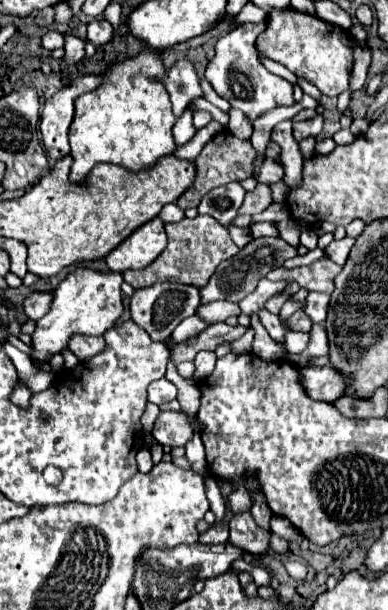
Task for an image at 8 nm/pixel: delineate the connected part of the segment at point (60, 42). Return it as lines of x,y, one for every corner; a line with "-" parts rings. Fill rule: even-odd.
50,30
50,32
46,32
44,36
42,36
42,40
40,40
40,46
44,48
44,50
56,50
56,48
62,48
64,46
64,36
60,34
60,32
56,32
56,30

